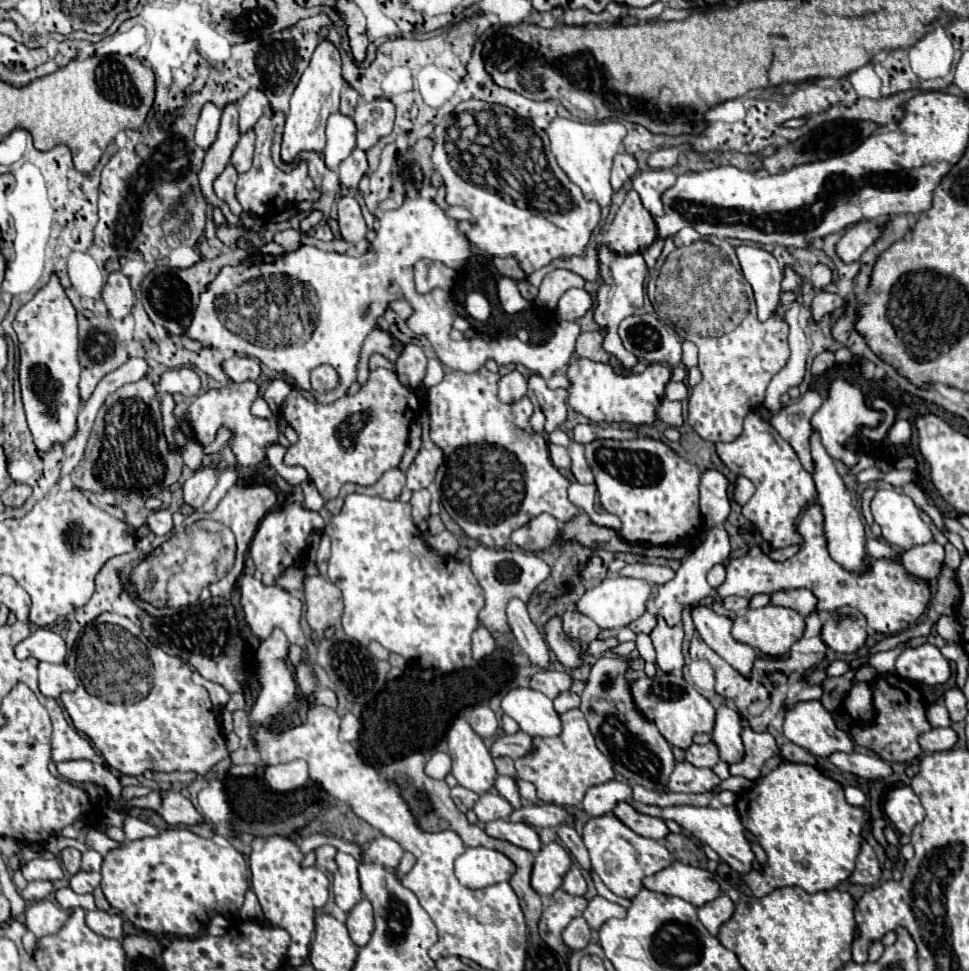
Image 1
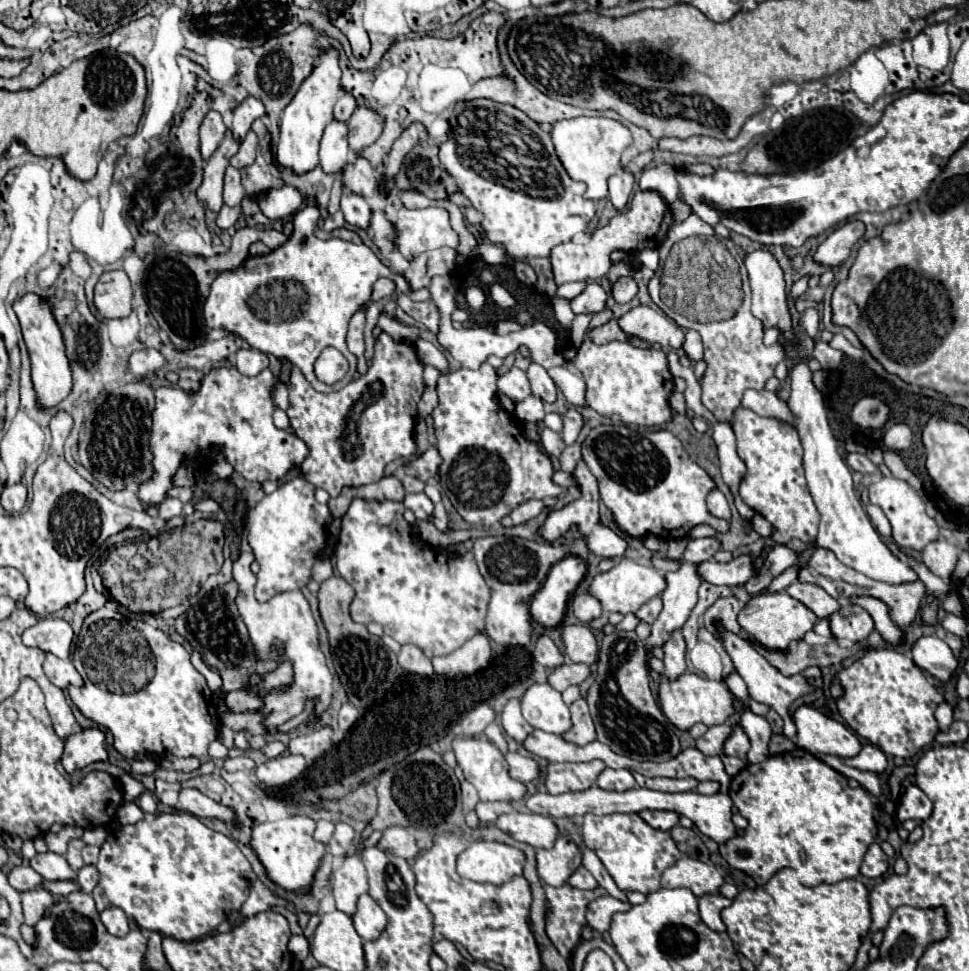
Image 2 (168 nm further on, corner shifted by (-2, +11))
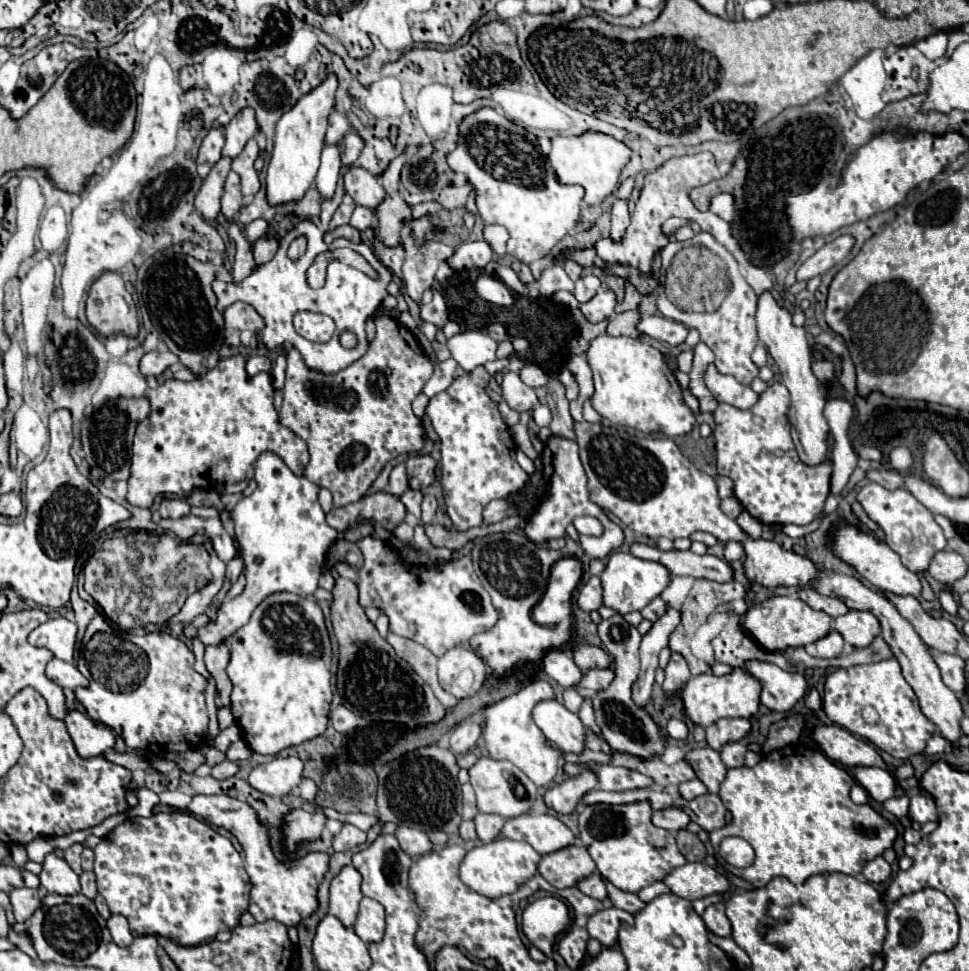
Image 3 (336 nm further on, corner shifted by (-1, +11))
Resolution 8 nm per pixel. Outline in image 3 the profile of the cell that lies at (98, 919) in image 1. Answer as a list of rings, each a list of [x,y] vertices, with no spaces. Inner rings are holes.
[[[111,915],[109,921],[107,921],[107,927],[111,931],[111,937],[113,941],[119,945],[119,947],[127,947],[133,943],[133,933],[129,929],[129,923],[123,915]]]

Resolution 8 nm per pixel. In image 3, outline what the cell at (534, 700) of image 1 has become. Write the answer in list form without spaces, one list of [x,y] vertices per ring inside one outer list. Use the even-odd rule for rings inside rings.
[[[555,699],[541,701],[533,709],[533,719],[539,725],[539,729],[545,733],[549,741],[553,741],[563,753],[577,753],[583,751],[585,745],[585,727],[581,719],[567,711],[565,705],[561,705]]]

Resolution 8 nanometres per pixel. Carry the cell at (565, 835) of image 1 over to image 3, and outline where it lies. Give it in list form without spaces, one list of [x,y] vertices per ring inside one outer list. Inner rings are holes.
[[[605,881],[605,883],[607,883],[609,899],[613,901],[615,907],[619,907],[619,909],[623,909],[623,911],[627,911],[627,913],[633,913],[633,915],[645,907],[645,903],[643,903],[635,893],[625,893],[625,891],[617,889],[615,885],[611,885],[609,881]]]

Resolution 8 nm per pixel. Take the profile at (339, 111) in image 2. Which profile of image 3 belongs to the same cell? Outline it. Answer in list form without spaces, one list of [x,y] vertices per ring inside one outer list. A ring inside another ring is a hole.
[[[333,111],[331,117],[329,117],[329,129],[327,129],[327,135],[325,135],[325,143],[341,143],[343,135],[349,131],[349,121],[347,117],[341,113],[341,111]]]

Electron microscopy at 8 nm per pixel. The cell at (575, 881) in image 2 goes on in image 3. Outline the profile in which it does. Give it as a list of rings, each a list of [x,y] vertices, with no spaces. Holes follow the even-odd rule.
[[[595,871],[593,875],[589,875],[589,877],[585,877],[583,881],[579,881],[579,883],[577,883],[577,887],[579,887],[585,895],[589,895],[589,897],[593,897],[593,899],[603,901],[603,899],[607,897],[605,881],[601,879],[601,875],[599,875],[597,871]]]

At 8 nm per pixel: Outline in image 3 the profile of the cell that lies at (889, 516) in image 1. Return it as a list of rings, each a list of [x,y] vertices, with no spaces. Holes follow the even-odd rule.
[[[867,483],[857,493],[857,501],[861,503],[861,507],[869,515],[869,519],[873,519],[885,531],[885,543],[901,557],[903,565],[909,571],[913,571],[913,573],[927,571],[933,555],[937,551],[945,549],[947,539],[943,535],[943,529],[935,523],[933,513],[927,511],[927,507],[923,507],[909,491],[905,491],[905,489],[887,491],[885,487],[881,487],[877,483]]]

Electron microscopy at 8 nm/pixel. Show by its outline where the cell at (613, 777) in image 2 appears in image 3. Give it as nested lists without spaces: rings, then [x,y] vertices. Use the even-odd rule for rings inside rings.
[[[601,765],[597,771],[597,779],[599,779],[599,789],[603,791],[627,791],[653,785],[651,777],[615,765]]]

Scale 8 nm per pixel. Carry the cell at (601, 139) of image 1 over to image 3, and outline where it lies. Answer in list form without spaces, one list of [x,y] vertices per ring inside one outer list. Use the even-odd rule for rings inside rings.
[[[583,133],[579,137],[553,137],[549,163],[559,183],[573,183],[585,189],[585,203],[599,205],[619,187],[619,175],[631,159],[631,149],[603,133]]]

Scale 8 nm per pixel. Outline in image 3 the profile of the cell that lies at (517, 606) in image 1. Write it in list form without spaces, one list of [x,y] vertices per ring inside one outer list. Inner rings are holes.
[[[553,649],[543,657],[543,667],[545,673],[555,679],[559,685],[567,687],[579,687],[579,679],[583,677],[583,671],[575,665],[575,661],[563,653],[561,649]]]

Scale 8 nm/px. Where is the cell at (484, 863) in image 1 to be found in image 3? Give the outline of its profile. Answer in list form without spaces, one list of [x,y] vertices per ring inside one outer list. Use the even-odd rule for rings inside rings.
[[[503,837],[503,839],[497,839],[489,845],[473,847],[465,855],[461,869],[459,869],[461,881],[487,899],[499,899],[503,895],[515,893],[523,883],[527,883],[527,879],[531,879],[537,873],[539,859],[541,859],[541,855],[529,843]]]

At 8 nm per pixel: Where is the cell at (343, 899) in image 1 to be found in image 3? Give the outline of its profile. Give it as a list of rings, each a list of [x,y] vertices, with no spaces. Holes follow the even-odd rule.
[[[343,867],[331,881],[329,913],[335,915],[347,929],[355,925],[361,901],[361,875],[355,867]]]

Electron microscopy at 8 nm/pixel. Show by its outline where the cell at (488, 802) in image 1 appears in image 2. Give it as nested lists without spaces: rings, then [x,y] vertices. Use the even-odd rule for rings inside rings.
[[[480,801],[476,805],[476,813],[478,813],[482,825],[494,823],[498,815],[508,813],[508,811],[512,811],[512,805],[510,803],[504,803],[504,801],[496,801],[496,803],[484,803],[484,801]]]

